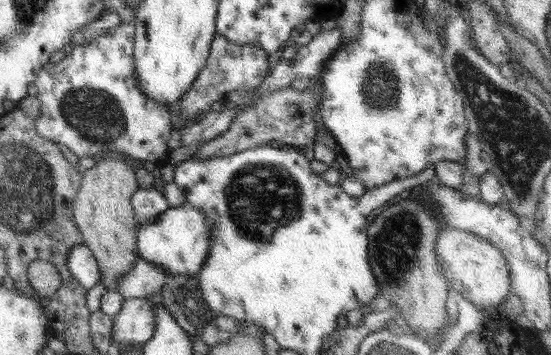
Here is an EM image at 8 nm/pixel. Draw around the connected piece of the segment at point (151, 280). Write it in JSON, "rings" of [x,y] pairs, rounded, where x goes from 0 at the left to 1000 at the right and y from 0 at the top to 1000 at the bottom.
{"rings":[[[250,724],[245,744],[225,775],[227,783],[212,794],[212,825],[225,842],[289,834],[301,780],[307,780],[294,749],[267,738],[256,724]]]}

